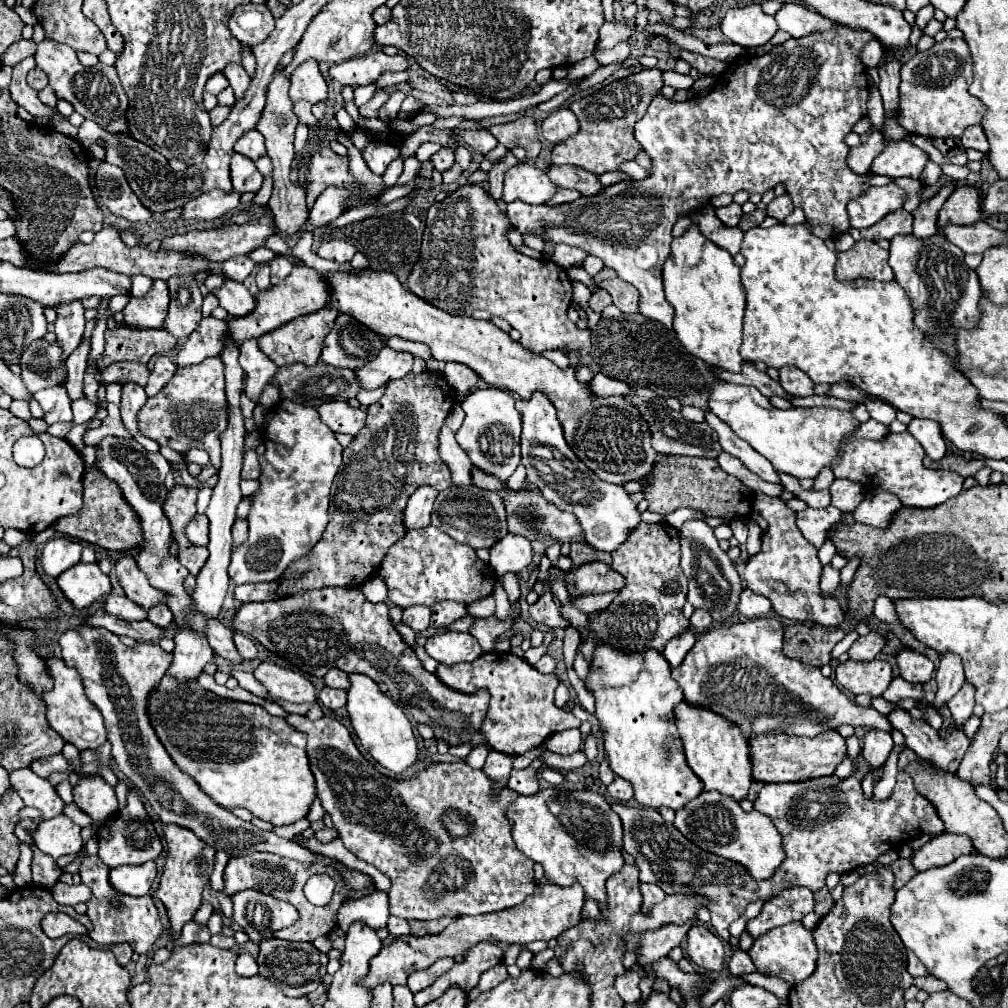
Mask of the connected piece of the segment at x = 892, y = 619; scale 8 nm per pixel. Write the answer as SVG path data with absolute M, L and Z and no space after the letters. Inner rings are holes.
M878 596L878 600L874 602L874 616L886 624L898 624L894 604L892 604L892 600L888 600L884 596Z

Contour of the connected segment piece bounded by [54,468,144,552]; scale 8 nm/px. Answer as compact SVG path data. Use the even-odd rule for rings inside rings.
M86 468L82 486L84 486L82 510L72 516L60 518L54 524L54 530L114 552L140 550L140 544L144 544L144 532L140 528L140 520L136 520L136 512L132 512L130 504L124 500L120 486L108 480L98 468Z

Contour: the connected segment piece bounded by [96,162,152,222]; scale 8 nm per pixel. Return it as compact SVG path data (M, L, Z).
M102 162L96 172L96 188L102 204L116 216L122 216L130 222L150 220L150 212L140 204L140 200L130 190L124 172L118 166Z

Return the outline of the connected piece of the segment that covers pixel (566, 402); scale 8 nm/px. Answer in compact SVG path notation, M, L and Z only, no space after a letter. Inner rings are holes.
M362 270L362 272L354 272L354 274L334 272L334 274L330 274L330 284L332 284L332 294L330 294L332 308L356 318L358 322L368 326L378 336L382 336L382 338L400 336L404 340L422 342L430 348L432 358L442 360L442 362L466 364L490 386L510 390L524 400L528 400L534 392L542 392L544 396L548 396L548 400L558 410L558 420L560 420L562 430L566 434L568 446L600 480L614 482L614 484L626 484L630 480L642 480L654 468L654 464L658 460L658 452L652 448L652 432L650 432L648 422L640 416L640 412L624 396L610 396L610 398L594 396L590 392L588 384L582 384L576 380L574 366L558 368L554 362L546 360L544 356L528 352L520 342L514 342L506 332L496 328L488 320L474 320L470 316L448 314L448 312L424 302L422 298L412 294L406 286L402 286L392 272L374 272L374 270Z

